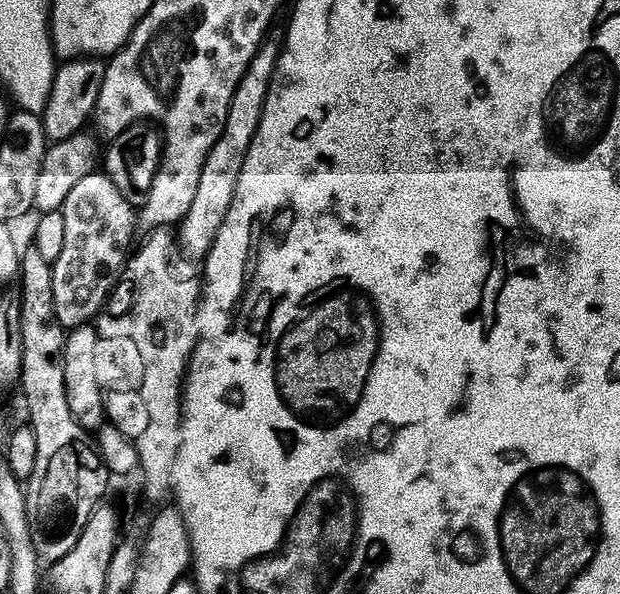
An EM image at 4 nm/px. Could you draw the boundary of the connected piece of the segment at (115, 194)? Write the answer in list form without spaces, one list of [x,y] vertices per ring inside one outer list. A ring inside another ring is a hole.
[[[93,172],[78,182],[61,208],[65,223],[65,245],[52,265],[52,306],[55,321],[66,330],[89,325],[104,306],[118,276],[125,269],[127,252],[138,216],[102,172]]]

